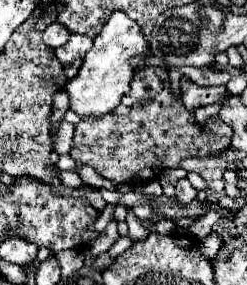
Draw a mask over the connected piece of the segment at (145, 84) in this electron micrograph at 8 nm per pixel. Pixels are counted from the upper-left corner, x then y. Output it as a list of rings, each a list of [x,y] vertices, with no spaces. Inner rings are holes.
[[[147,67],[135,73],[135,79],[131,81],[131,91],[123,95],[119,107],[111,111],[111,115],[103,115],[103,119],[81,119],[75,127],[73,135],[73,145],[71,145],[71,157],[77,163],[89,163],[93,169],[113,181],[115,185],[121,183],[135,183],[135,185],[145,185],[153,179],[159,177],[161,171],[169,167],[177,167],[181,159],[185,157],[205,157],[211,151],[221,151],[227,149],[231,143],[231,127],[225,125],[219,115],[211,117],[203,129],[195,123],[193,113],[189,113],[181,101],[175,101],[173,95],[169,93],[169,77],[165,67]]]

